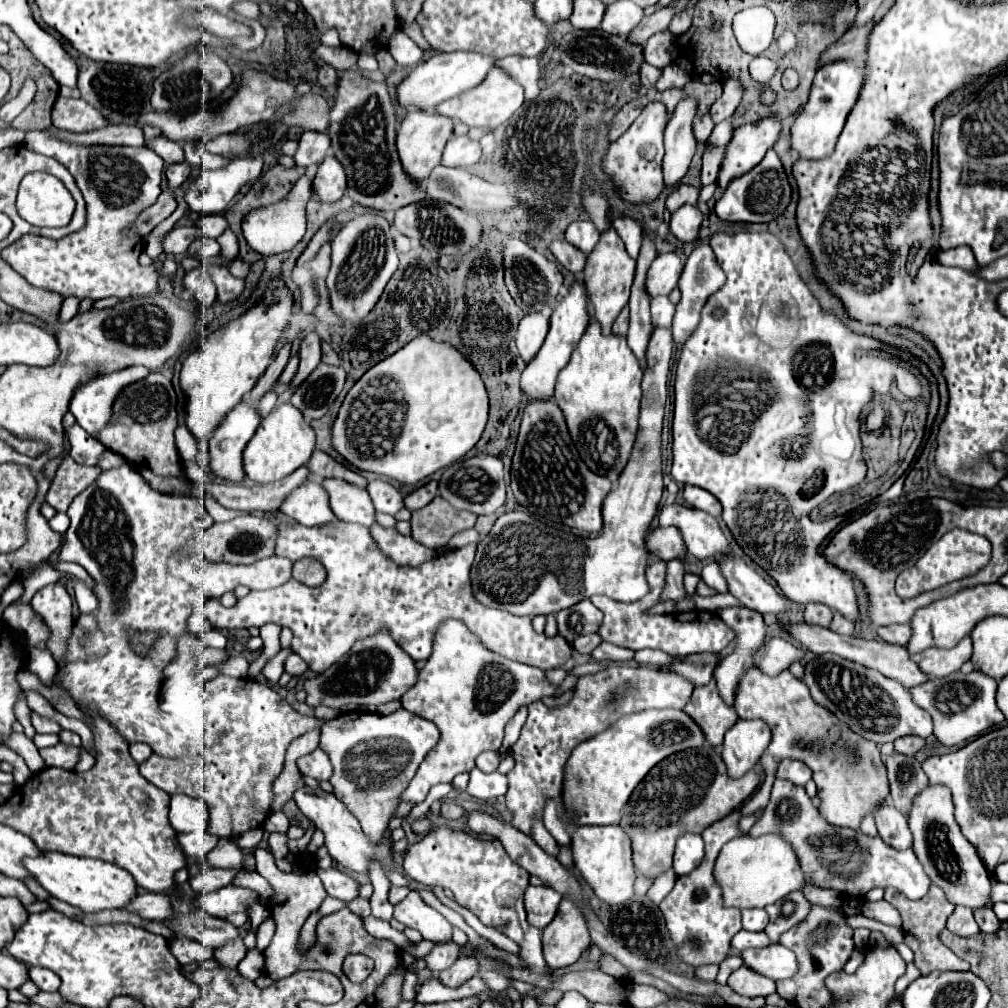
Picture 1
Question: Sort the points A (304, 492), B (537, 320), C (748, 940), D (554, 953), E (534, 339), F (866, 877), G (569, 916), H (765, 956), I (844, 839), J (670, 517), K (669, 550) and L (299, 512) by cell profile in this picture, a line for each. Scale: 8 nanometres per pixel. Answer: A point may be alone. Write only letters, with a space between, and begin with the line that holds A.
A L
B E
C
D G
F I
H
J
K

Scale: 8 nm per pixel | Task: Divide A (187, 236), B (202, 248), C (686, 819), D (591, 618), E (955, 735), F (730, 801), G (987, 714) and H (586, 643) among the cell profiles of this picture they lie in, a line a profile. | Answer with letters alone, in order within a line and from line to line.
A
B
C F
D
E G
H

